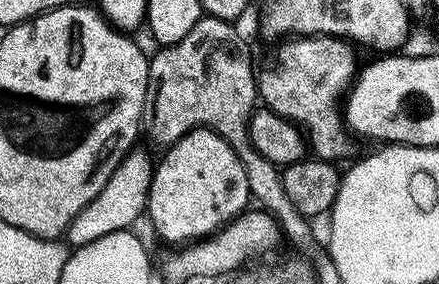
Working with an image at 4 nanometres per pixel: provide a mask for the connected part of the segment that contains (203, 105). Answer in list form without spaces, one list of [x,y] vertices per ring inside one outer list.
[[[204,17],[193,26],[193,31],[179,44],[164,46],[156,55],[150,56],[151,72],[149,73],[149,93],[147,94],[147,111],[145,127],[155,134],[155,143],[162,149],[170,149],[177,141],[181,141],[194,131],[215,131],[237,153],[241,165],[245,169],[245,177],[249,177],[251,198],[268,215],[274,216],[284,236],[302,237],[311,223],[298,211],[297,205],[289,199],[283,184],[284,172],[275,164],[265,161],[251,140],[251,117],[260,102],[259,85],[257,82],[257,66],[251,60],[251,51],[245,40],[239,36],[240,28],[233,23],[220,19]]]

